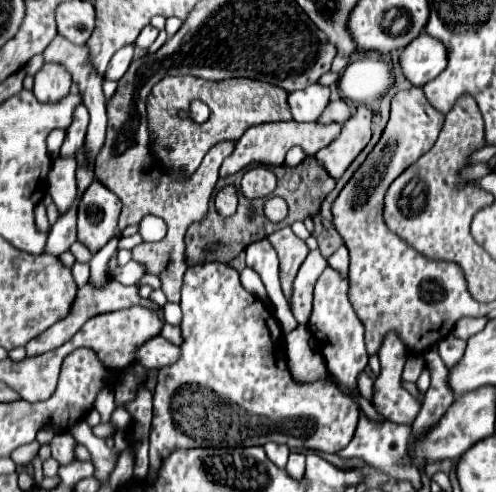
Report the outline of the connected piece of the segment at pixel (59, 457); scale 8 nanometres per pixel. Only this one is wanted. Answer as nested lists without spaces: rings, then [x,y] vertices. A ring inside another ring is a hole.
[[[60,433],[50,441],[52,447],[52,457],[60,463],[60,465],[70,465],[72,461],[76,461],[74,457],[74,449],[76,449],[76,441],[70,433]]]

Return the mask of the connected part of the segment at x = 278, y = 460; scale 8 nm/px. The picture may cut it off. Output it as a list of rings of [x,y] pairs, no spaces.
[[[266,443],[264,451],[268,455],[268,459],[276,465],[276,467],[284,467],[290,449],[286,449],[286,445],[278,445],[278,443]]]

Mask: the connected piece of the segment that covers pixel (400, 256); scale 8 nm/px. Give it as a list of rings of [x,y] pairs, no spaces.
[[[412,87],[408,91],[398,91],[392,99],[392,113],[390,121],[384,129],[382,139],[372,149],[364,165],[354,173],[354,177],[346,183],[346,187],[340,191],[338,199],[332,205],[334,225],[338,233],[342,235],[348,251],[350,251],[350,303],[364,323],[364,337],[366,337],[366,351],[368,355],[378,355],[382,341],[388,333],[396,333],[400,341],[406,345],[408,351],[414,351],[414,355],[422,355],[426,349],[430,349],[434,343],[442,341],[462,317],[478,317],[478,303],[470,297],[466,289],[464,275],[458,265],[446,263],[446,261],[430,261],[424,255],[416,253],[410,245],[406,245],[400,237],[388,231],[388,227],[382,221],[382,203],[384,193],[388,185],[414,161],[418,161],[430,145],[434,145],[440,129],[444,123],[444,115],[436,111],[424,97],[422,89]]]

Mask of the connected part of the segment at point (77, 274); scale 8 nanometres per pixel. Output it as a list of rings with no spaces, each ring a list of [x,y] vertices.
[[[76,261],[76,263],[72,265],[72,275],[74,275],[78,287],[82,287],[82,285],[88,281],[88,275],[90,275],[90,267],[88,267],[88,263],[80,263],[80,261]]]

